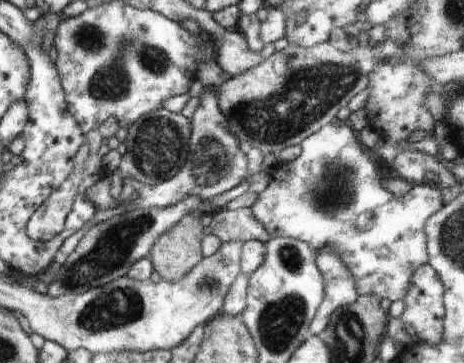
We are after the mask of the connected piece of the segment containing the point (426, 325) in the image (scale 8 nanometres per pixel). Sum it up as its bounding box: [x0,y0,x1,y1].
[400,264,444,345]

